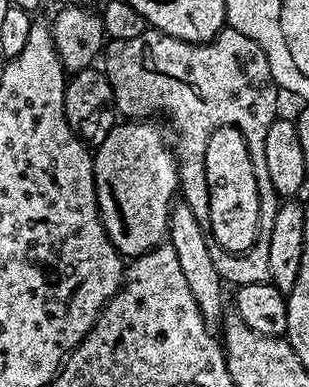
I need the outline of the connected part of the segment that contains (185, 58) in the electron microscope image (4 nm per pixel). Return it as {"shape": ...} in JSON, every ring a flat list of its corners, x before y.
{"shape":[[229,26,222,29,222,33,206,44,184,42,180,38,172,38,168,34,157,30,147,30,139,37,131,40,115,40,107,43,104,48,104,71,108,82,112,86,114,106,123,117,134,122,142,122,147,118,154,118,158,111,163,110,172,120,172,128,176,134,174,141,175,160,178,163,179,191,183,203,188,205,196,222,203,227,209,227,209,194,204,182,205,146,209,135,218,127,231,125,240,130,247,140,251,160,255,166,256,182,259,190,260,228,259,239,264,242,256,243,251,249,242,254,229,254,224,251,214,253,213,262,216,272,225,283,232,286,251,285,252,282,268,282,270,269,268,267,268,246,265,241,270,240,272,225,280,203,280,197,272,186,272,177,269,176,268,162,264,162,264,138,268,138,268,126,279,115,278,96,280,89,272,78,272,70,268,66,266,52,248,34,240,34,240,30]]}

